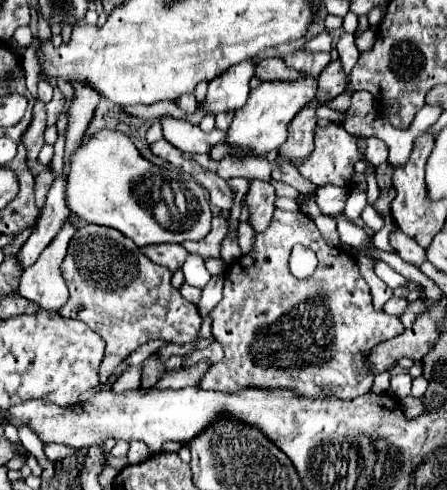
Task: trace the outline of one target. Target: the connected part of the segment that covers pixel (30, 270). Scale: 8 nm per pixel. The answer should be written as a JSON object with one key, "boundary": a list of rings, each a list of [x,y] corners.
{"boundary":[[[66,221],[62,233],[54,237],[54,241],[44,249],[44,253],[38,257],[38,261],[24,269],[18,291],[30,299],[36,301],[42,309],[60,309],[66,303],[68,289],[60,273],[60,265],[66,257],[68,241],[74,235],[74,227]]]}

